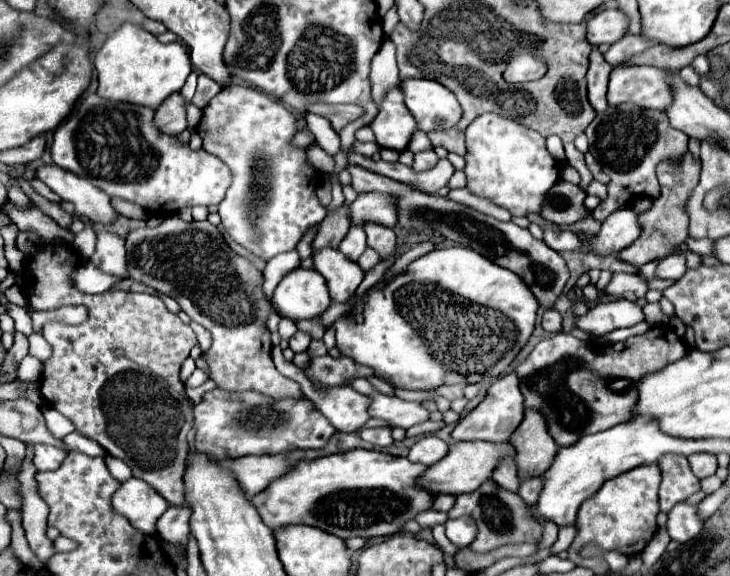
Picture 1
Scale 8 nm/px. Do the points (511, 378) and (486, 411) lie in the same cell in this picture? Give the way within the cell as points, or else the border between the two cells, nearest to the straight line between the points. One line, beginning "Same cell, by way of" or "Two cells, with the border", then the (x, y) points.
Same cell, by way of (501, 406)

